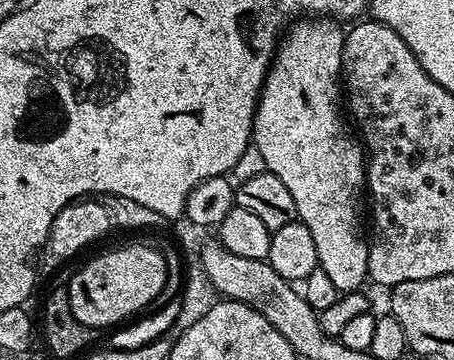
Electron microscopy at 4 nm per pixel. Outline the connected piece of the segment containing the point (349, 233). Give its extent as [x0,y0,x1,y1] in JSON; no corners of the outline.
[251,18,369,294]

